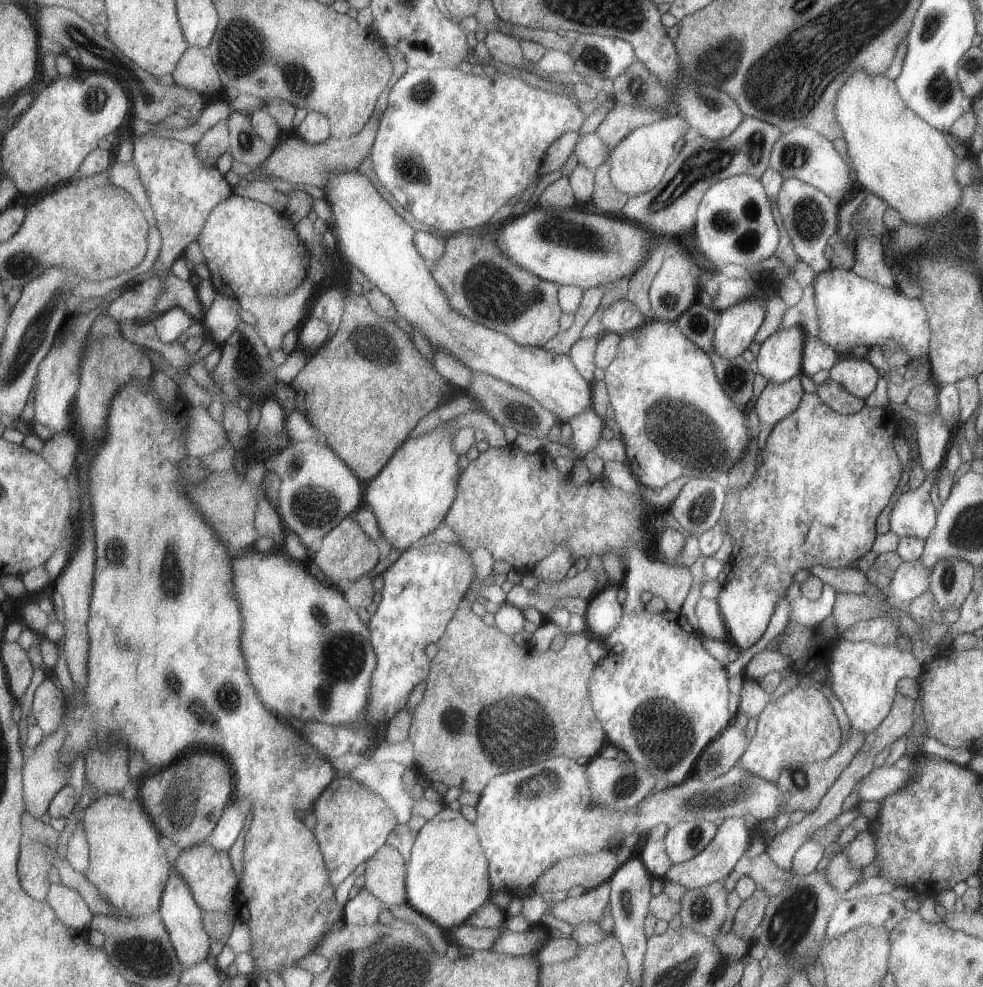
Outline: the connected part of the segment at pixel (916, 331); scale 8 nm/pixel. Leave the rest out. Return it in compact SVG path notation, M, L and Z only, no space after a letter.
M832 266L816 274L812 286L820 319L818 338L839 355L852 353L860 345L882 348L890 340L905 349L911 359L928 355L931 329L920 299L907 298L898 289L871 282L852 270Z

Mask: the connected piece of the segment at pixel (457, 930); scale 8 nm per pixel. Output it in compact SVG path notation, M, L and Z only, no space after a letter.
M467 922L464 925L452 928L452 930L446 932L446 936L447 938L452 936L459 947L484 951L494 948L506 929L506 925L499 928L482 929L471 926Z

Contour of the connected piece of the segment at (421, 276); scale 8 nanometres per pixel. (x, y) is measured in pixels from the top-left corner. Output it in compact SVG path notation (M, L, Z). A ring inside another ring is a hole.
M359 170L349 171L334 176L328 188L326 194L336 214L333 227L339 239L342 260L358 267L367 278L388 294L394 300L399 313L413 326L419 327L436 347L447 349L474 372L489 373L526 390L545 408L552 410L564 424L592 408L593 384L586 381L571 355L558 355L544 347L520 345L510 336L473 322L453 308L448 294L434 277L432 266L418 249L414 226L396 212L396 208L378 191L372 180L363 176Z

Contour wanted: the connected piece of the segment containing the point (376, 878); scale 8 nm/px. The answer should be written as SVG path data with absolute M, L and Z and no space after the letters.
M388 844L367 862L367 888L378 896L386 907L402 906L409 903L409 864L404 854L393 845Z

